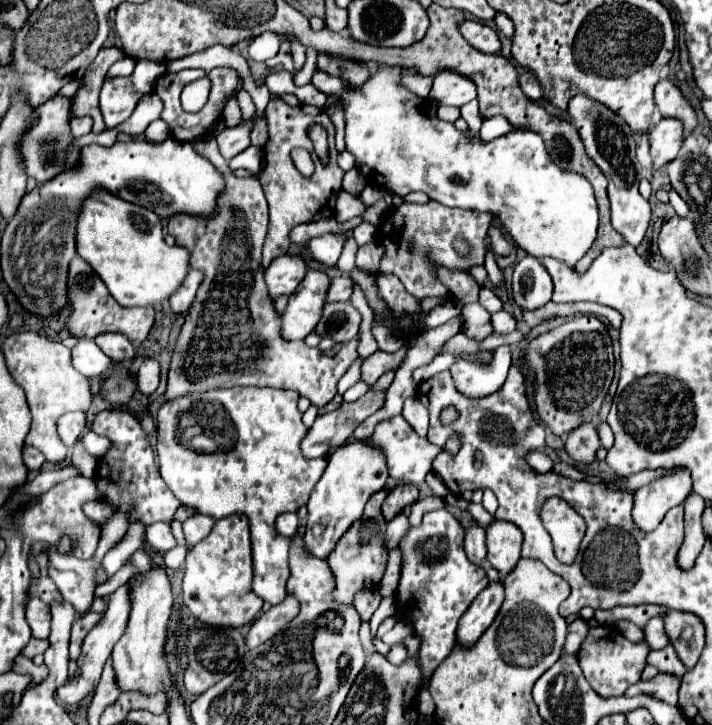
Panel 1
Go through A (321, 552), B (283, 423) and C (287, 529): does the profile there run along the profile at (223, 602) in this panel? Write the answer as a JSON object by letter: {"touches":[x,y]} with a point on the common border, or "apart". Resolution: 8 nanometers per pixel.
{"A":"apart","B":{"touches":[251,549]},"C":"apart"}

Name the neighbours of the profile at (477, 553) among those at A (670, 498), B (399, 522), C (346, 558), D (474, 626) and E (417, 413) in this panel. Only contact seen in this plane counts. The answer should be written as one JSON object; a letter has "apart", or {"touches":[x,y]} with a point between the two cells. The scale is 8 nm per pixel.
{"A":"apart","B":"apart","C":"apart","D":"apart","E":"apart"}

